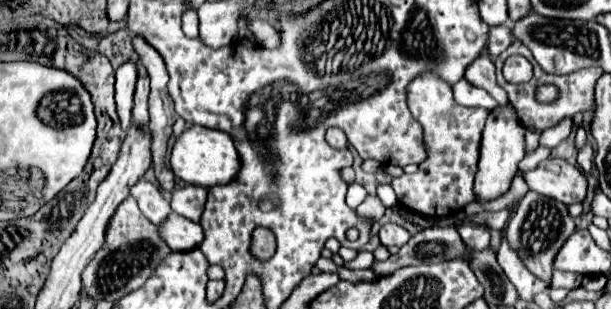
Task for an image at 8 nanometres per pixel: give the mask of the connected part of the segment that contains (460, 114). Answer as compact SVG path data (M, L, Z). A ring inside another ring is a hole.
M423 72L407 86L407 104L413 118L423 124L429 156L419 164L415 174L393 178L391 186L397 194L399 206L427 218L449 216L455 210L461 210L457 206L467 206L475 200L473 178L479 162L481 132L489 112L485 108L457 104L451 86L443 78L435 76L435 72Z

